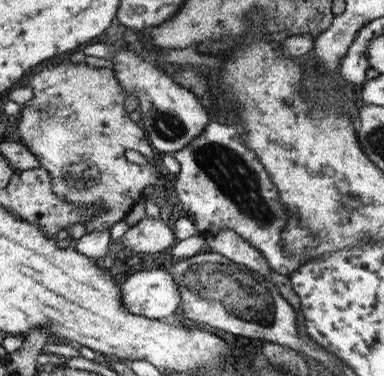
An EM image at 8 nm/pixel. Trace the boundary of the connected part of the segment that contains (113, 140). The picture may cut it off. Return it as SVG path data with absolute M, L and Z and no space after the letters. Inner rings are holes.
M64 62L34 74L30 80L30 88L33 90L33 97L23 104L16 123L21 141L35 153L40 166L51 173L54 178L54 191L61 200L89 207L91 204L105 204L107 208L100 210L92 220L82 222L86 233L112 228L116 222L123 220L140 198L144 197L144 188L154 186L158 178L158 172L154 170L157 163L154 150L150 146L151 142L146 140L146 134L138 123L134 124L126 114L124 110L126 94L116 73L110 67L94 68L85 63ZM129 149L146 156L148 166L138 166L129 161L126 157Z

